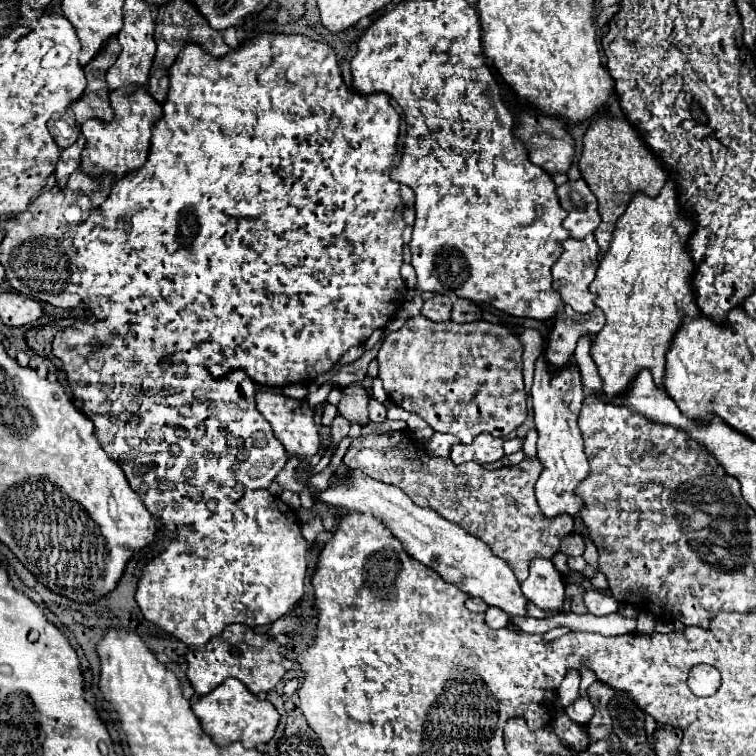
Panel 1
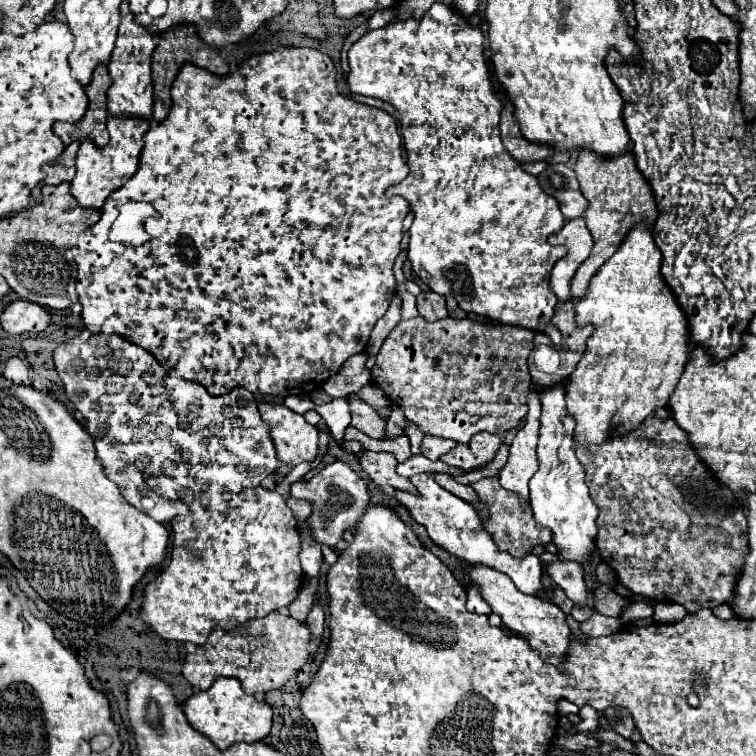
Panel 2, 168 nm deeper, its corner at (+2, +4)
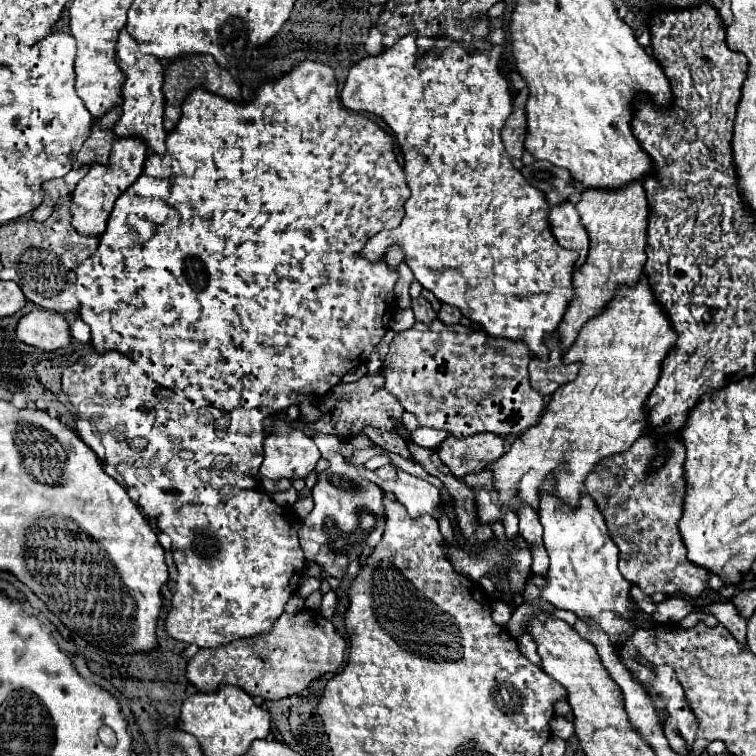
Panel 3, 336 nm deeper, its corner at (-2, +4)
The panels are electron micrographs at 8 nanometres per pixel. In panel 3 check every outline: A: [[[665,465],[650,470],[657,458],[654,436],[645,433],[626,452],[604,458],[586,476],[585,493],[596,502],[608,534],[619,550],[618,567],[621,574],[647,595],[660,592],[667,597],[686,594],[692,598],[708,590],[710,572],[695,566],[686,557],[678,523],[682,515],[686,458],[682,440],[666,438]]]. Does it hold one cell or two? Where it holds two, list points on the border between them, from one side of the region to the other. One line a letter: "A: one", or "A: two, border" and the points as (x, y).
A: one

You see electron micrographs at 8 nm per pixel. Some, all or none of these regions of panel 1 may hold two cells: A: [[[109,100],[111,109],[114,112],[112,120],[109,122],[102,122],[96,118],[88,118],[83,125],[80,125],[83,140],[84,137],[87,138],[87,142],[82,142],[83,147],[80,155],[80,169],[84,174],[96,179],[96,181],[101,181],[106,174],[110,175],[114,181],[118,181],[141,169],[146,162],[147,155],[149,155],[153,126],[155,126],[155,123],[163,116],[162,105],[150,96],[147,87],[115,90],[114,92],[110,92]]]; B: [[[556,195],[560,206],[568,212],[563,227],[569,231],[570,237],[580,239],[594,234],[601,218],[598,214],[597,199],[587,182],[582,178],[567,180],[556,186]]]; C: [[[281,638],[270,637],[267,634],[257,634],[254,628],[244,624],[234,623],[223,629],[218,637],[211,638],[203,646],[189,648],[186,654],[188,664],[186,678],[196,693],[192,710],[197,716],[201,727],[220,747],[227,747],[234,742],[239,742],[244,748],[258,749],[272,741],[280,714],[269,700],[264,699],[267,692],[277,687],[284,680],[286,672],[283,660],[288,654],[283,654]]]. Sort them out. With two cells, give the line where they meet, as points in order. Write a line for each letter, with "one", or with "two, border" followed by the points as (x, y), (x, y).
A: one
B: one
C: two, border (197, 697), (210, 691), (227, 677), (236, 677), (251, 692), (263, 698)

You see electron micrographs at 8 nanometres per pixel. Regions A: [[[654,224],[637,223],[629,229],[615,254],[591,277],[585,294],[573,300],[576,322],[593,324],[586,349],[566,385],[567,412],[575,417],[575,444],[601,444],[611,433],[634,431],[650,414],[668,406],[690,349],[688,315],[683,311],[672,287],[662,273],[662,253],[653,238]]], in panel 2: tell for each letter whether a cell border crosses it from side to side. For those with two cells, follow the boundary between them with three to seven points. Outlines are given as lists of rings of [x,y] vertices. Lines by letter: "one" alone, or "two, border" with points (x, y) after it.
A: one

